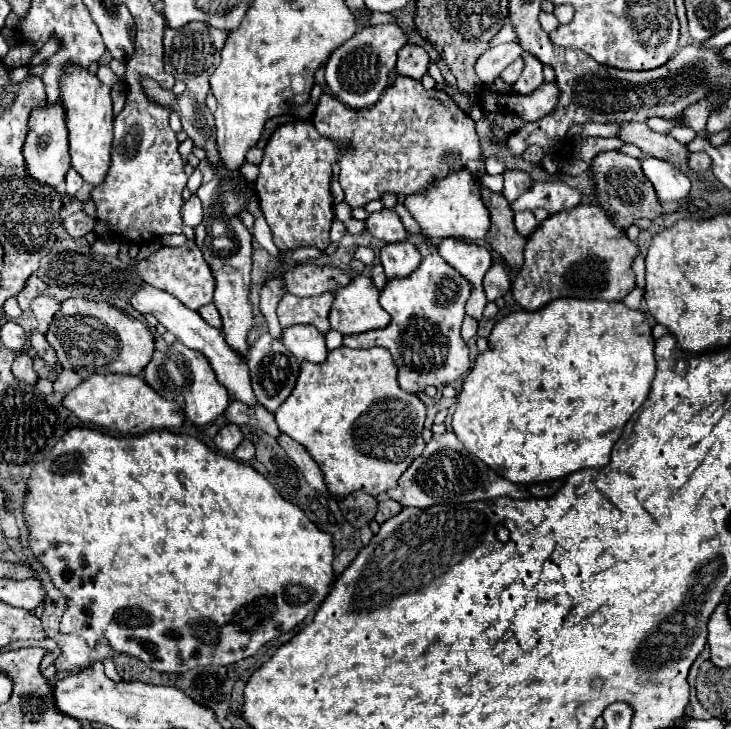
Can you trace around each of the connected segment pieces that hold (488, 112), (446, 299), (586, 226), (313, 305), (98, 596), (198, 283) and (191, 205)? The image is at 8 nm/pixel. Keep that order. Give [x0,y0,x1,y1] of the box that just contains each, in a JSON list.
[[476,82,560,146],[344,254,470,394],[512,204,638,310],[276,292,332,334],[24,428,334,674],[134,240,214,304],[182,196,202,228]]

